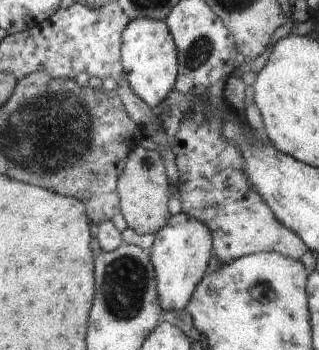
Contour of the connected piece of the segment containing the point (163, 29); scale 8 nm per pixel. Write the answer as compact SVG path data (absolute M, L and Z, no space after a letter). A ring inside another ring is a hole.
M144 17L131 20L122 34L122 62L123 74L132 92L150 108L160 105L175 88L176 66L179 66L175 39L165 20Z

